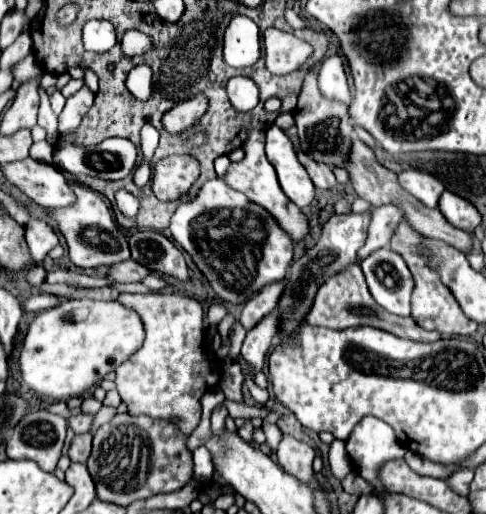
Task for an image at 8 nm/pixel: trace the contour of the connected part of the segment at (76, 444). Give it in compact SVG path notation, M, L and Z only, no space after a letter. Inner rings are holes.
M83 433L83 435L75 435L71 445L69 445L69 457L71 461L79 461L85 463L87 457L91 453L91 433Z

